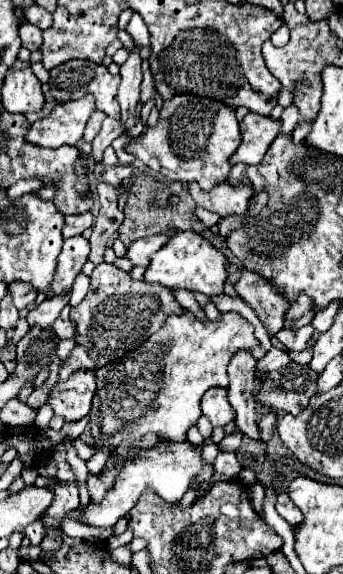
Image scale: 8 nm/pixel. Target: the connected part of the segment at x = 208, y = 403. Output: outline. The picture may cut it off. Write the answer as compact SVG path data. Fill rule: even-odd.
M214 387L206 391L206 395L202 397L202 413L210 419L212 427L224 427L236 417L232 405L228 403L224 387Z

